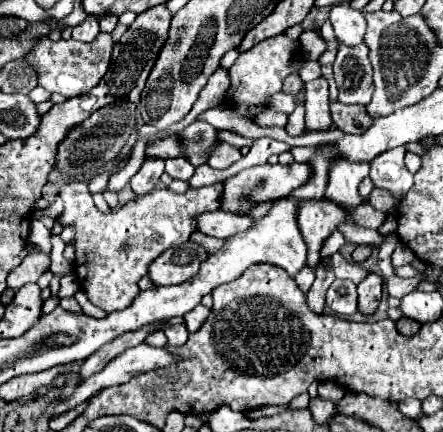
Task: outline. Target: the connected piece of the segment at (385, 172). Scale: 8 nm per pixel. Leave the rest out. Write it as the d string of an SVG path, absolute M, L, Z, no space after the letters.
M403 145L393 148L393 150L387 150L387 152L379 154L375 160L371 160L371 174L369 174L371 180L375 182L377 188L391 192L395 198L391 214L397 212L399 200L403 200L405 192L413 184L413 174L409 174L409 170L403 164L405 154L407 154L407 148Z

